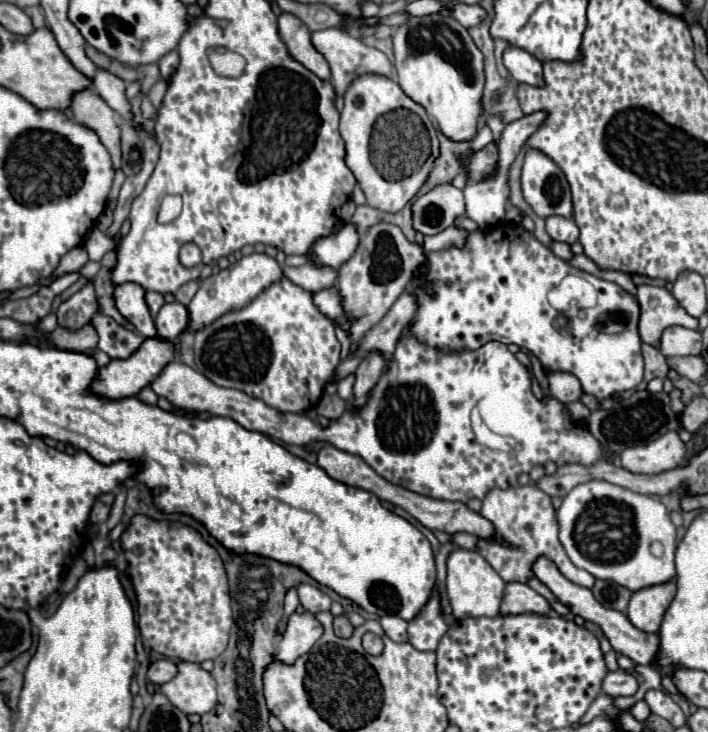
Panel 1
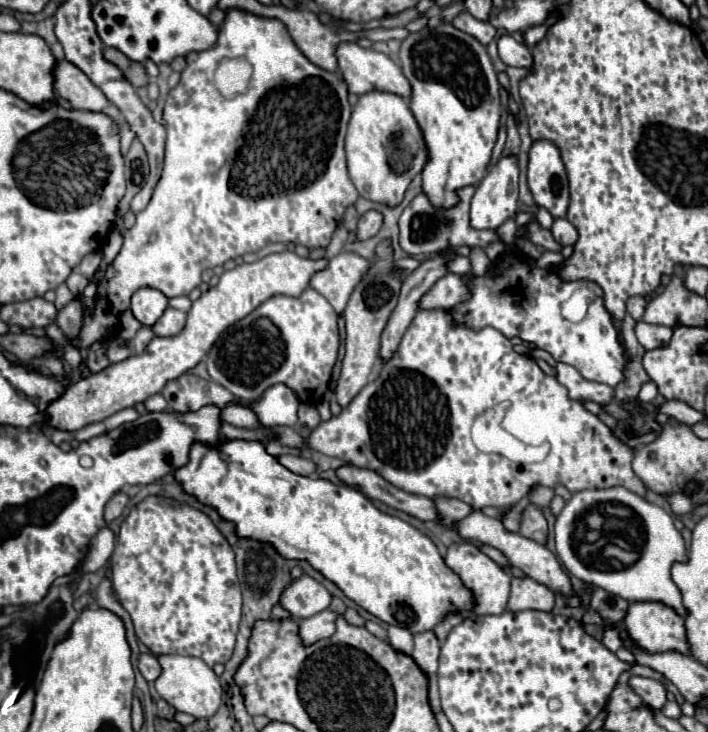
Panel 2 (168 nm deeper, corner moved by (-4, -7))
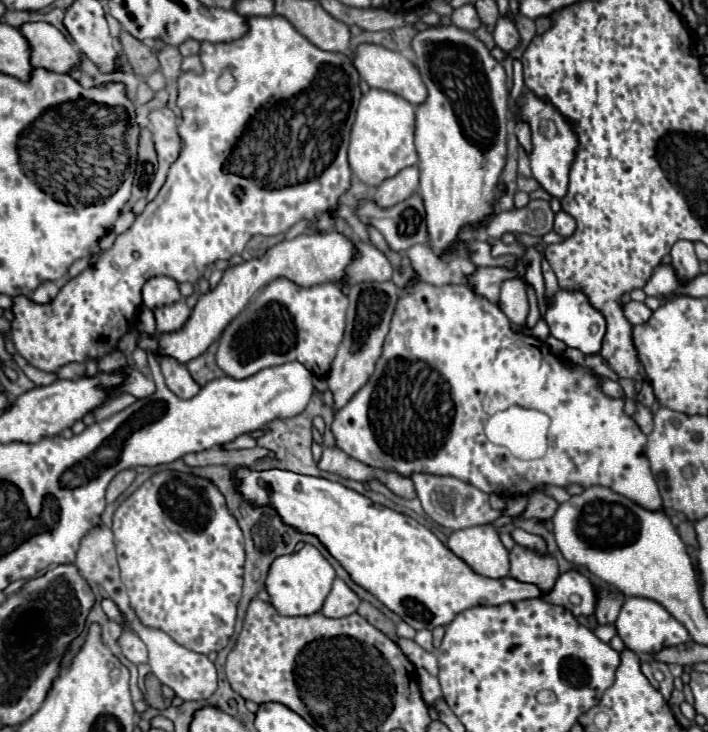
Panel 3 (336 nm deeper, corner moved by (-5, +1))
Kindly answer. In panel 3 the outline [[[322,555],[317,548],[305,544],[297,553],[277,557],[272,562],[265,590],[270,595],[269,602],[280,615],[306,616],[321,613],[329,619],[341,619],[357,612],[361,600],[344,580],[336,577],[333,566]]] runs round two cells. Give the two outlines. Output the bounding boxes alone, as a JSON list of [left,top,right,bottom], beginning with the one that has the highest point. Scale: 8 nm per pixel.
[[265,544,337,616],[319,578,361,619]]

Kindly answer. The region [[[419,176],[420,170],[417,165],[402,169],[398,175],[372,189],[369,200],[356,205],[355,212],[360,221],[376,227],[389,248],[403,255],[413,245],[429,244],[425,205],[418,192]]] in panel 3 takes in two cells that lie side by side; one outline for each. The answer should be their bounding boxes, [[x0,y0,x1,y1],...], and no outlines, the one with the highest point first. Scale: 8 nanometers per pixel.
[[370,165,420,209],[355,192,429,255]]

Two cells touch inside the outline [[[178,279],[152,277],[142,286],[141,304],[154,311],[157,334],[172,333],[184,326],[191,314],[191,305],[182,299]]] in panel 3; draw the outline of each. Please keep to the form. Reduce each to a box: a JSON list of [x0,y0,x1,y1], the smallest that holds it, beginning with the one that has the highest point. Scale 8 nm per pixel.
[[141,276,182,310],[155,299,191,334]]

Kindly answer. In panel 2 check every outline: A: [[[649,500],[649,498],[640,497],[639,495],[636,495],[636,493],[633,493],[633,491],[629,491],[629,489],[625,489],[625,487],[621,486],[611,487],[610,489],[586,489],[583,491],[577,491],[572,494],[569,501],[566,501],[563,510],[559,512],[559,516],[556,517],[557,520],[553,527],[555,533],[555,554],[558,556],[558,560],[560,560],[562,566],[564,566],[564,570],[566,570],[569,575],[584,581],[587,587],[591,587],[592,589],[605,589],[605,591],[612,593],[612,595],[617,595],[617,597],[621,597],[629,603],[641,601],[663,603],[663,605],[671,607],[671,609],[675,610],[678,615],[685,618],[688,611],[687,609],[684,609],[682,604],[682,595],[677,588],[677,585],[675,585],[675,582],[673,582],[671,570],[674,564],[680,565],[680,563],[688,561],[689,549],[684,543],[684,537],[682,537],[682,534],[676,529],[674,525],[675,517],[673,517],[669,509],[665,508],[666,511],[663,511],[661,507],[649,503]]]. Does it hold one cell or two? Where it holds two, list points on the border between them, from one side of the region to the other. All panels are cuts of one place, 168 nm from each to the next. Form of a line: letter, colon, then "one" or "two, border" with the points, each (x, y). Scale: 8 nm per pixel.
A: one

